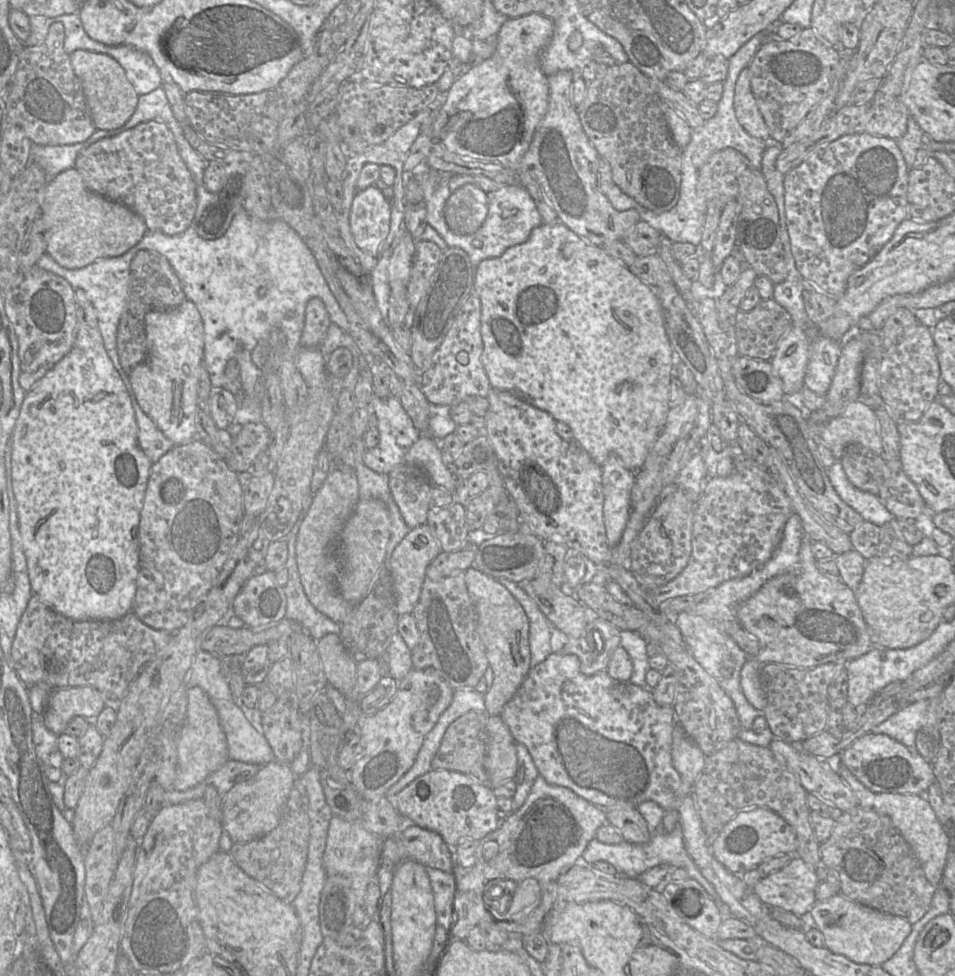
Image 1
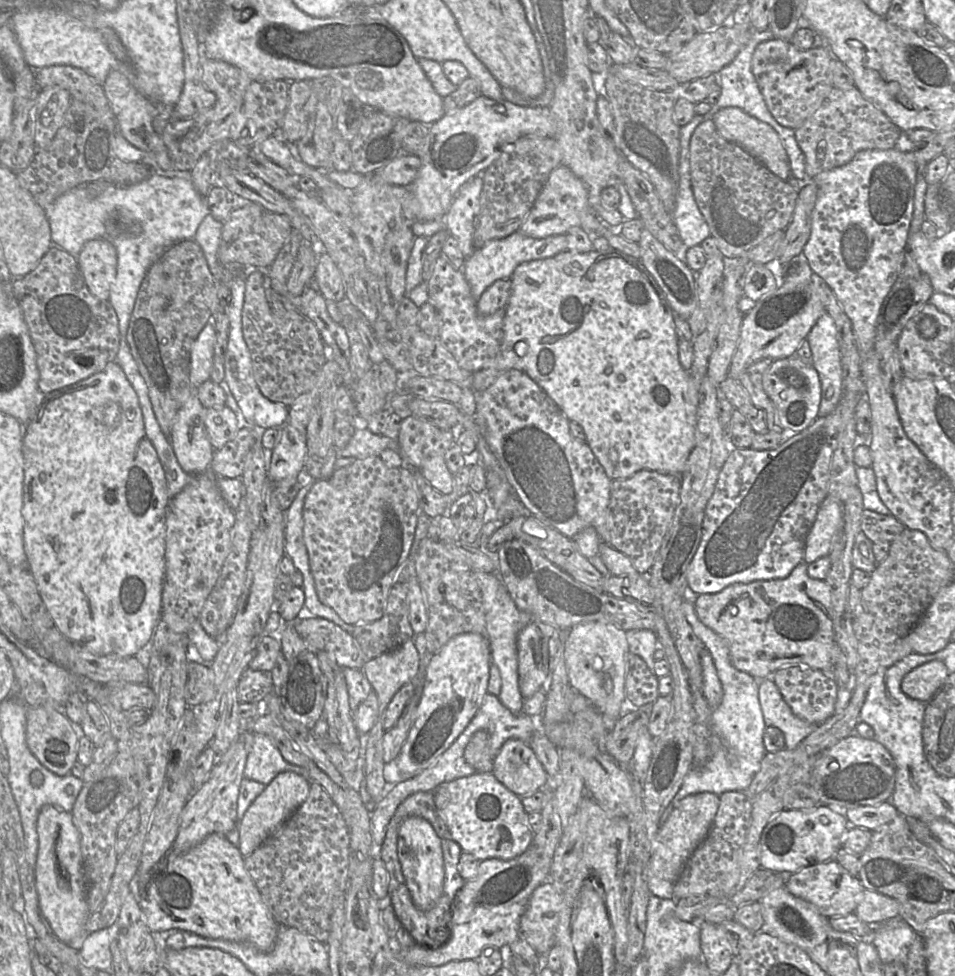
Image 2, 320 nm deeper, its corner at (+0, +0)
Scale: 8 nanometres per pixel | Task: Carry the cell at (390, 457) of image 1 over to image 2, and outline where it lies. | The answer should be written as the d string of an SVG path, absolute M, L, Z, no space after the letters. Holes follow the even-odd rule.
M356 412L355 432L348 444L340 451L337 451L337 457L354 457L364 459L370 456L379 456L385 449L392 449L398 452L399 446L397 439L390 439L382 435L375 435L369 431L363 422L367 420L359 420Z

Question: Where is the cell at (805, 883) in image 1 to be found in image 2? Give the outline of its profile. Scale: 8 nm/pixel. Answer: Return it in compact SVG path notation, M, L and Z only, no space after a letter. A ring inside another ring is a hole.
M837 860L811 865L792 874L785 887L796 897L814 904L828 918L854 913L865 887L860 879L852 876Z

